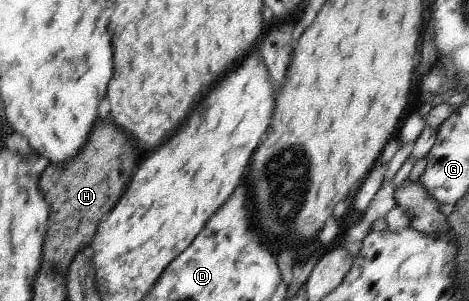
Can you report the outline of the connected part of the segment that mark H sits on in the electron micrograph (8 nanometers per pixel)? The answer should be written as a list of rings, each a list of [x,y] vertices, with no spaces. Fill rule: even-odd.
[[[95,121],[80,150],[66,162],[47,163],[40,173],[38,188],[49,206],[48,234],[42,247],[41,266],[53,265],[53,271],[65,271],[71,257],[92,240],[101,215],[117,203],[130,181],[137,161],[137,151],[129,137],[113,123]],[[135,153],[135,155],[133,155]],[[51,229],[57,241],[51,243]],[[69,231],[69,233],[67,233]]]

